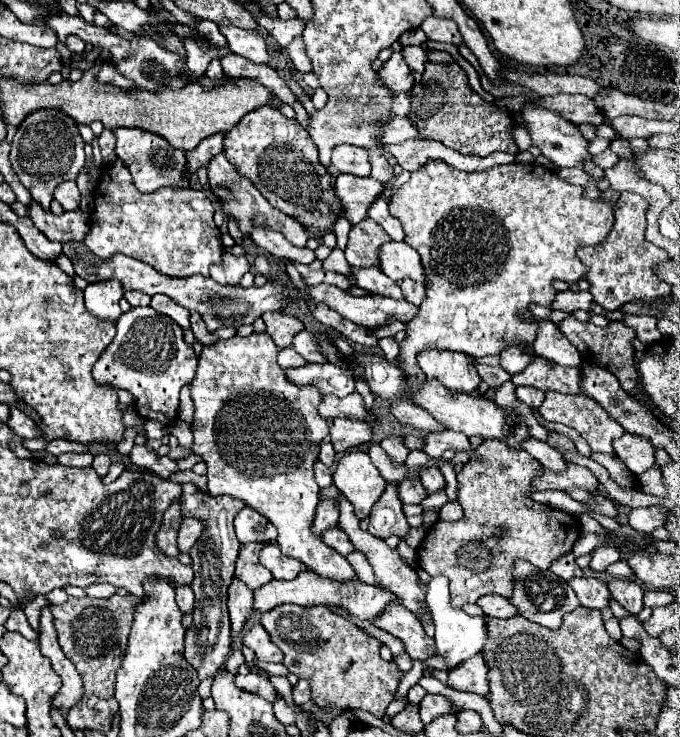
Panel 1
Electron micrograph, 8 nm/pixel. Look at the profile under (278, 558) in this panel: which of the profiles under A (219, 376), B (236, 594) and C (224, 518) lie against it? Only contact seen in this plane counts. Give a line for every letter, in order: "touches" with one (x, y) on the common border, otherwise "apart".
A: touches (290, 556)
B: apart
C: apart

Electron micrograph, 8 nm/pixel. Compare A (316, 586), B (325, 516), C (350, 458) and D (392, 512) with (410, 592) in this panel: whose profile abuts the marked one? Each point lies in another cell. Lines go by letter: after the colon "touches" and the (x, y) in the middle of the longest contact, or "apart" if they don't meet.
A: touches (393, 594)
B: touches (336, 506)
C: touches (348, 500)
D: touches (375, 536)

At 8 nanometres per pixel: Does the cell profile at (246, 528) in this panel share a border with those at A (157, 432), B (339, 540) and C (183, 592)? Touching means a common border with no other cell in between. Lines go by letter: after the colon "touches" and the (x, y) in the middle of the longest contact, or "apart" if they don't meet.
A: apart
B: apart
C: apart

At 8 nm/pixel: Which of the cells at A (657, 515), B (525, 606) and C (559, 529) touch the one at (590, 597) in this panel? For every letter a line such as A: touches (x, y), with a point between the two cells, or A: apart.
A: apart
B: touches (575, 593)
C: apart

